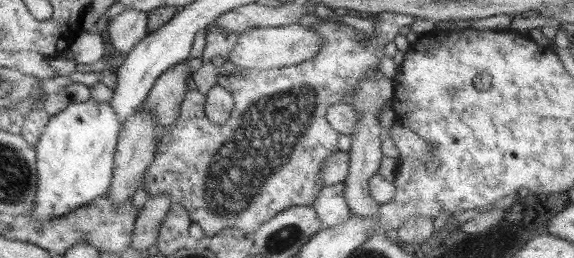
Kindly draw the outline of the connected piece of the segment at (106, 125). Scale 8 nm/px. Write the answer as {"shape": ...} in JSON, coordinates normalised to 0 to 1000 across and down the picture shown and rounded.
{"shape":[[[155,388],[117,407],[111,426],[87,446],[77,516],[59,566],[63,589],[64,733],[54,822],[45,833],[61,841],[59,860],[98,849],[129,810],[153,802],[172,760],[179,760],[192,721],[204,523],[211,496],[206,450],[185,395]]]}

